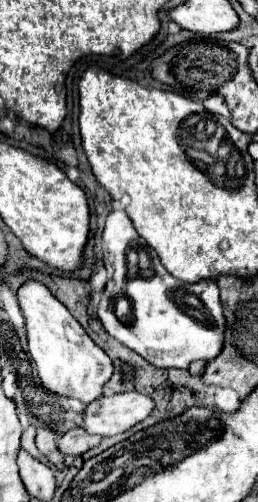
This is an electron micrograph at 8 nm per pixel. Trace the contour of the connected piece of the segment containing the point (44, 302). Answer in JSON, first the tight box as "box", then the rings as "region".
{"box":[18,280,114,404],"region":[[[28,280],[18,290],[18,300],[26,318],[28,346],[36,362],[42,388],[66,398],[76,398],[84,404],[98,400],[102,396],[104,384],[114,372],[110,356],[104,354],[102,348],[92,342],[80,322],[66,310],[62,302],[52,296],[52,292],[44,284]]]}

